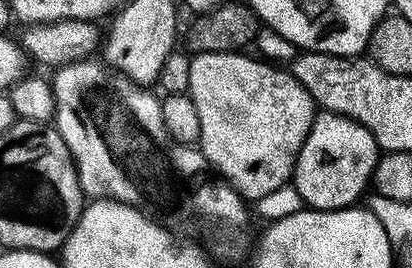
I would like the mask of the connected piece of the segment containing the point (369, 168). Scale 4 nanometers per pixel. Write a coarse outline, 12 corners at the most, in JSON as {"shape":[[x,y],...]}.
{"shape":[[320,111],[291,184],[307,208],[346,209],[381,156],[366,127]]}

